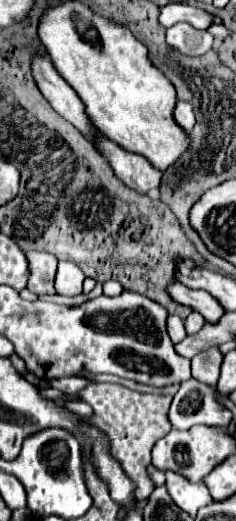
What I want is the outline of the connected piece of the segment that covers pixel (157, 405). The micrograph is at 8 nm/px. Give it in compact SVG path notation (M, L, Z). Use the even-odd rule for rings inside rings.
M88 384L84 390L76 394L64 394L60 400L56 400L58 406L64 406L70 400L80 400L72 402L70 410L80 414L80 420L84 420L88 426L98 428L108 436L110 442L110 454L120 462L122 470L128 474L128 478L136 484L136 502L142 502L148 498L152 492L152 480L146 474L146 466L150 464L150 452L156 440L164 438L170 432L170 422L168 422L168 408L172 402L172 396L158 396L158 394L140 394L134 390L128 390L120 384ZM94 410L94 414L92 414ZM90 416L90 418L82 418Z

